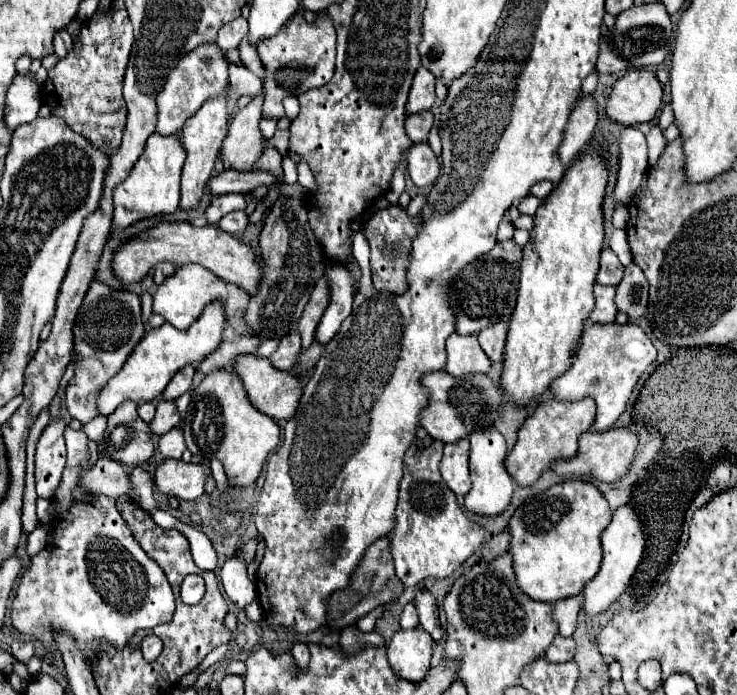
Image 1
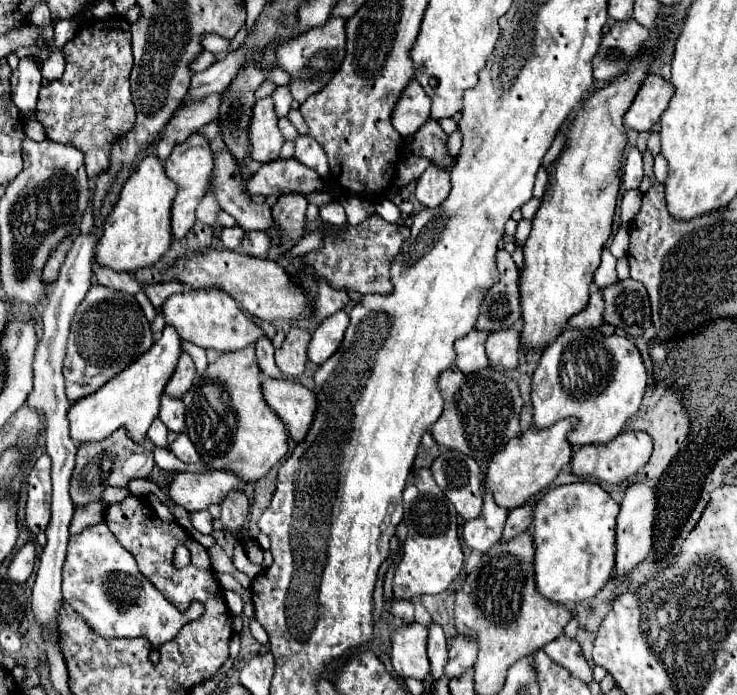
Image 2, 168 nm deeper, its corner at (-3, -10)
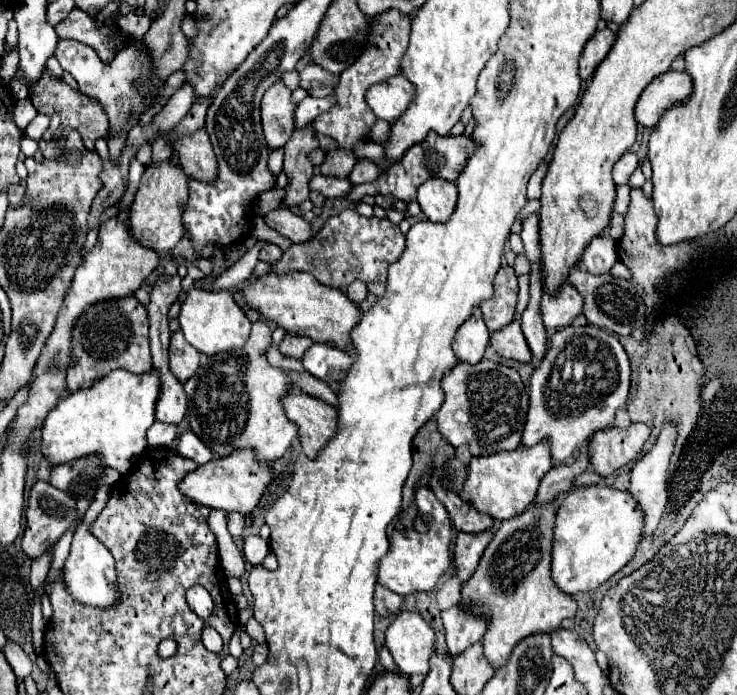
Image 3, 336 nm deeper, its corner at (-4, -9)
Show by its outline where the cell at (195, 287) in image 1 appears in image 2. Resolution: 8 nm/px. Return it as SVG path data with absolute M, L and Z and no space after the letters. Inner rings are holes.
M213 289L183 291L167 299L167 303L161 307L161 313L165 317L165 323L173 325L183 341L191 341L203 349L239 351L251 345L255 339L263 337L263 331L239 309L235 299L227 297L225 291L213 291Z

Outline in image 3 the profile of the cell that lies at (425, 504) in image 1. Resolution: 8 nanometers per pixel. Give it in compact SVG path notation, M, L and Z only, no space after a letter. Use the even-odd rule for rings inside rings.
M420 486L416 492L416 504L420 514L430 514L432 522L426 532L416 532L414 528L403 531L395 530L390 540L388 554L378 562L376 580L378 584L386 586L388 590L408 596L412 592L432 590L440 578L440 574L452 564L450 562L450 534L452 522L444 506L436 500L428 486Z

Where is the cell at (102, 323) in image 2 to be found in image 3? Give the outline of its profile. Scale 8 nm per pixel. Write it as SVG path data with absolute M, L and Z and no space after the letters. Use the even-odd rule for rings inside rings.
M134 296L94 304L74 326L72 352L74 366L68 370L68 392L88 388L120 366L132 374L146 374L152 370L146 308Z

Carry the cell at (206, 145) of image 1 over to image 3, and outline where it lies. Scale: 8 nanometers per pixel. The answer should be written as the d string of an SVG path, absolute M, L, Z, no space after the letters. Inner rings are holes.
M170 160L150 166L140 180L136 198L130 206L130 222L128 230L130 236L142 244L144 248L150 248L158 254L172 250L182 234L184 234L184 224L182 224L182 206L188 200L188 176L178 164L172 164Z

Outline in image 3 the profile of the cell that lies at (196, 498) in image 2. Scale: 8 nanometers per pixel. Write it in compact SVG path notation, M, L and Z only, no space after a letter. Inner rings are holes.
M234 450L232 454L224 458L216 458L192 474L188 474L180 484L180 492L188 496L192 502L200 502L202 506L208 508L218 508L226 512L240 512L240 514L250 514L256 504L260 502L264 490L270 486L274 480L274 470L272 464L266 462L256 462L256 454L252 450Z

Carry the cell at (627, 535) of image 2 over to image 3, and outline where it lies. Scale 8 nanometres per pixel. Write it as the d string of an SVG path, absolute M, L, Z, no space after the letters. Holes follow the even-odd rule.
M664 422L660 436L656 438L654 446L634 464L632 468L632 482L630 482L630 494L640 502L642 510L644 510L644 536L652 536L652 532L656 530L660 516L664 514L666 502L668 502L668 464L670 464L670 456L674 452L674 442L678 438L678 428L674 422Z

